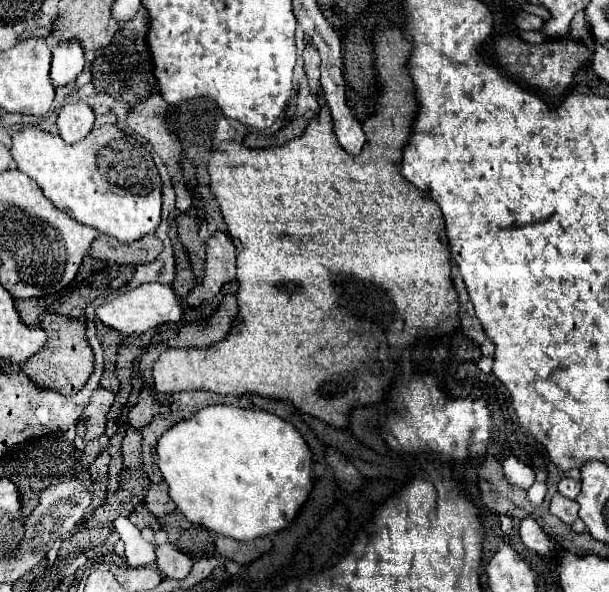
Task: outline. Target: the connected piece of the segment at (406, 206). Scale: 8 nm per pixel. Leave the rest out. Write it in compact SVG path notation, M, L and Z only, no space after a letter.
M381 17L375 25L375 37L373 37L373 45L375 45L375 69L377 69L377 77L379 77L379 85L381 85L381 91L379 91L379 105L381 105L381 111L373 113L371 117L367 117L363 122L363 131L365 132L365 147L361 151L361 155L347 155L339 145L337 145L337 139L333 137L333 131L331 131L331 121L329 121L329 115L323 115L325 111L319 111L319 115L315 119L309 121L307 129L303 131L301 137L297 139L291 139L287 141L285 145L279 145L279 147L265 147L265 149L249 149L241 143L235 143L235 141L223 141L219 145L215 145L209 153L209 161L207 161L207 169L209 169L209 179L211 179L211 191L213 195L217 197L219 201L219 209L221 209L221 215L223 215L223 221L227 225L227 233L237 249L237 283L239 283L239 289L237 289L237 305L239 305L239 315L235 319L235 327L231 327L231 331L225 335L223 341L215 343L213 347L209 349L195 349L195 347L189 347L189 349L165 349L159 359L155 361L153 365L153 381L155 381L155 389L161 391L161 393L175 393L175 391L193 391L193 389L205 389L205 391L213 391L213 393L221 393L221 395L243 395L243 393L257 393L257 395L263 395L263 397L273 397L273 399L287 399L291 401L297 409L301 409L303 413L309 413L333 427L345 427L347 425L347 415L353 407L357 405L367 405L367 403L373 403L373 401L381 401L383 395L385 395L385 389L389 387L391 379L393 379L393 371L395 371L395 365L393 369L389 369L389 361L391 359L397 359L403 349L407 345L411 345L417 337L421 335L435 335L435 333L451 333L459 327L459 319L457 319L457 309L459 309L459 303L457 303L457 293L453 289L453 283L451 283L451 269L449 269L449 245L447 245L447 235L445 235L445 223L443 223L443 213L439 209L437 203L431 201L431 197L423 191L419 191L417 187L413 187L401 173L399 173L399 167L401 167L401 151L403 151L403 145L411 133L411 121L413 121L413 115L415 115L415 89L413 89L413 81L409 77L409 73L405 71L405 61L407 61L407 55L409 55L409 41L403 37L403 33L399 29L389 29L387 31L387 17Z

